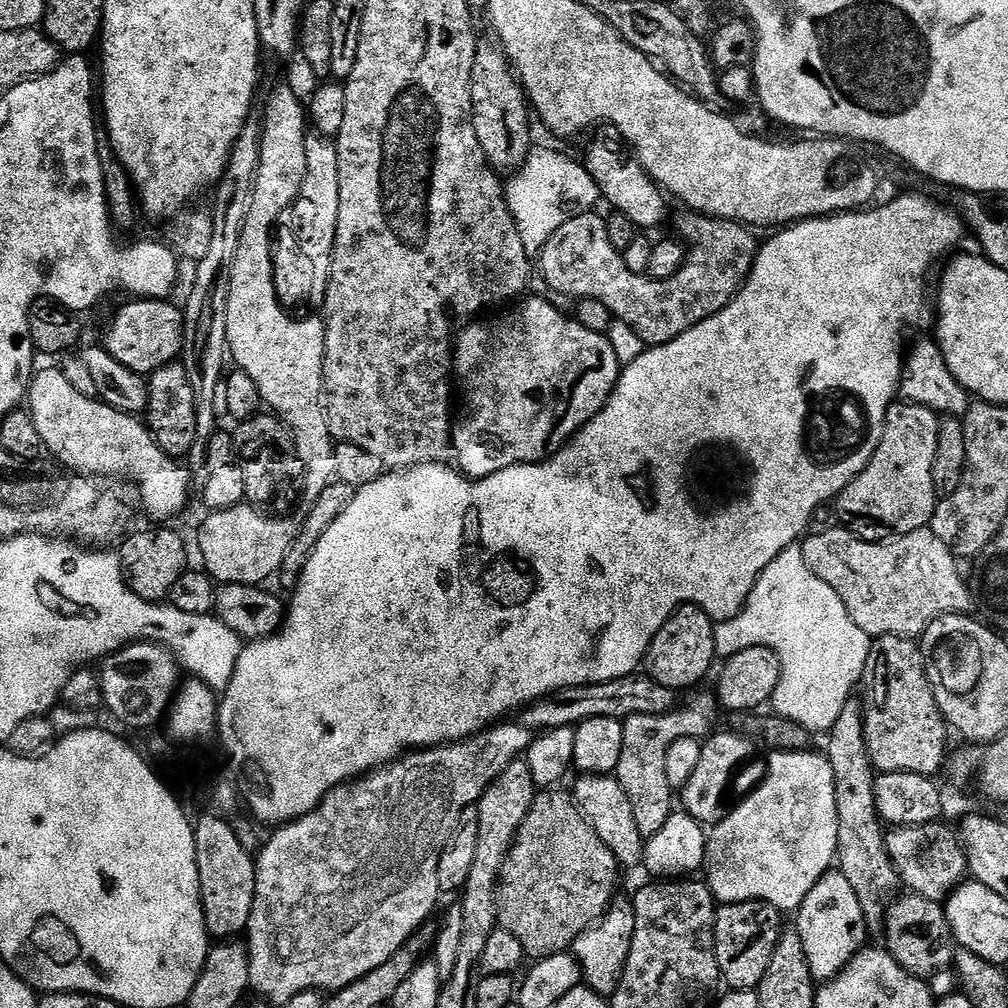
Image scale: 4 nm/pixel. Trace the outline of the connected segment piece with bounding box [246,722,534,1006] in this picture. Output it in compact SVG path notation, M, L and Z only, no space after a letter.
M500 722L491 728L486 728L476 736L467 740L457 740L455 744L442 744L438 748L422 748L409 751L383 768L377 768L359 780L341 784L321 802L319 807L310 814L288 824L281 824L268 840L268 845L261 850L260 856L255 857L256 862L256 889L254 890L254 910L250 914L246 943L250 958L250 988L253 993L265 996L270 1003L282 1006L294 998L294 994L303 992L319 992L331 994L358 982L358 978L366 978L370 970L378 970L382 962L394 958L394 954L415 936L418 929L429 923L436 903L442 899L440 883L438 882L438 862L465 819L464 811L479 804L484 796L484 791L501 776L515 760L521 759L534 743L533 729L519 722Z

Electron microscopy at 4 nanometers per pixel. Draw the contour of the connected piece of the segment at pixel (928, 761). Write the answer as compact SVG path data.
M882 636L873 643L872 653L868 655L868 666L864 669L864 678L862 681L863 687L868 687L868 700L872 705L867 705L864 713L866 723L866 731L868 733L868 753L872 756L872 767L877 773L883 774L886 772L905 772L906 774L918 774L929 778L935 777L936 771L945 764L949 759L948 756L948 732L950 733L949 725L946 723L943 711L939 706L939 700L932 689L932 683L928 677L928 661L926 653L919 643L910 636Z

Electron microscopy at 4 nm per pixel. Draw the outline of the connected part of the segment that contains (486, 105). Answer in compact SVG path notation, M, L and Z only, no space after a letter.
M477 43L476 57L472 60L472 125L474 134L478 134L478 142L489 165L497 173L508 174L524 163L525 157L534 147L532 128L528 125L530 105L515 71L509 65L507 56L495 43L492 44Z

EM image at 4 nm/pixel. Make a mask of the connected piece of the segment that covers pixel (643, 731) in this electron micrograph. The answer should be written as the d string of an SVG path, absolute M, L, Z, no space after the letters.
M709 694L694 697L688 708L677 706L666 714L638 714L624 721L622 758L614 775L634 806L638 830L645 838L658 834L674 813L674 790L670 786L670 778L666 778L666 754L670 746L690 735L697 738L713 735L712 723L719 718L720 712L722 713L722 708L717 697Z

